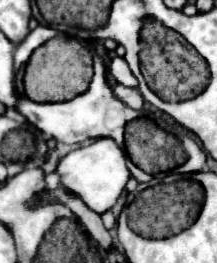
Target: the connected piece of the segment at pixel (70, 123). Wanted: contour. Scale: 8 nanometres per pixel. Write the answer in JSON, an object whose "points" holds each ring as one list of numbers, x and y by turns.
{"points":[[94,56,92,64,96,64,96,72,92,74,92,84,88,86,88,92,84,92,84,96,76,96,76,100,68,100,68,104,32,104,32,100,27,98,23,93,19,93,20,97,16,110,26,116,26,120,30,124,34,124,38,130,50,134,52,138,66,142,66,144,74,144,74,142,84,142,90,138,112,138,116,140,116,144,120,148,124,148,124,133,128,122,145,117,142,111,132,110,128,106,124,106,120,100,114,98,110,86,106,84,106,66,104,62]]}

